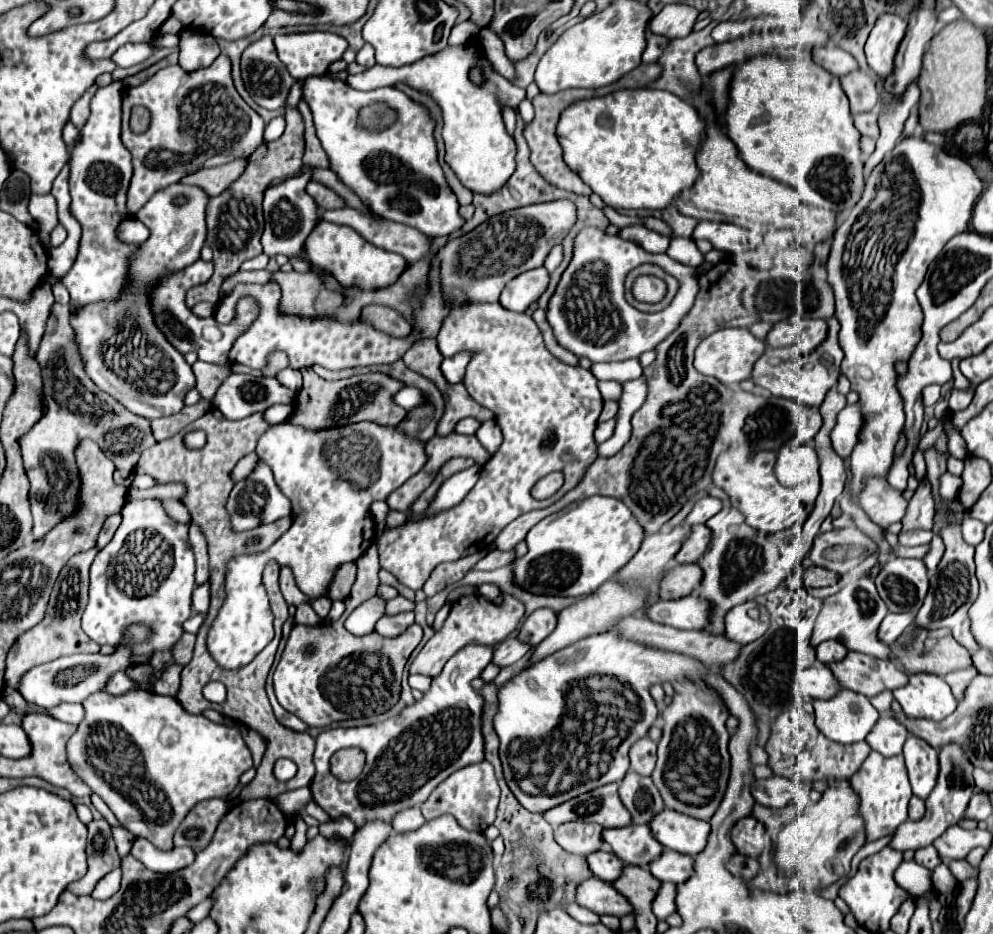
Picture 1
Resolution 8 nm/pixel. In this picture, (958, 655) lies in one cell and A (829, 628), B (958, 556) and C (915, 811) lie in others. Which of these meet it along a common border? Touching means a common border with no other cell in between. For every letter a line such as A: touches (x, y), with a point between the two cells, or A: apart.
A: touches (892, 653)
B: touches (951, 635)
C: apart

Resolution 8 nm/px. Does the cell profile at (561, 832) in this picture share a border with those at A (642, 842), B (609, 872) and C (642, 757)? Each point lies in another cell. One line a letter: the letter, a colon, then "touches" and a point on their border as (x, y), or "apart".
A: touches (604, 839)
B: touches (597, 851)
C: apart

